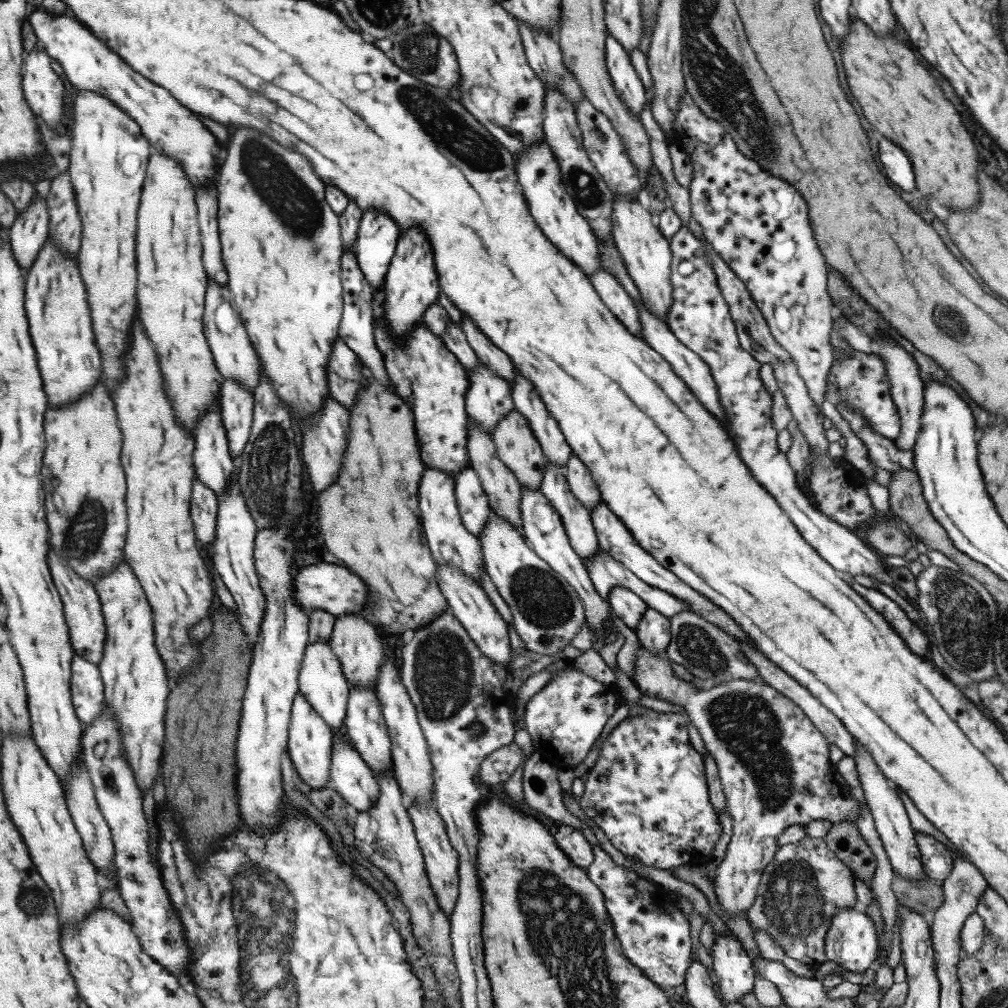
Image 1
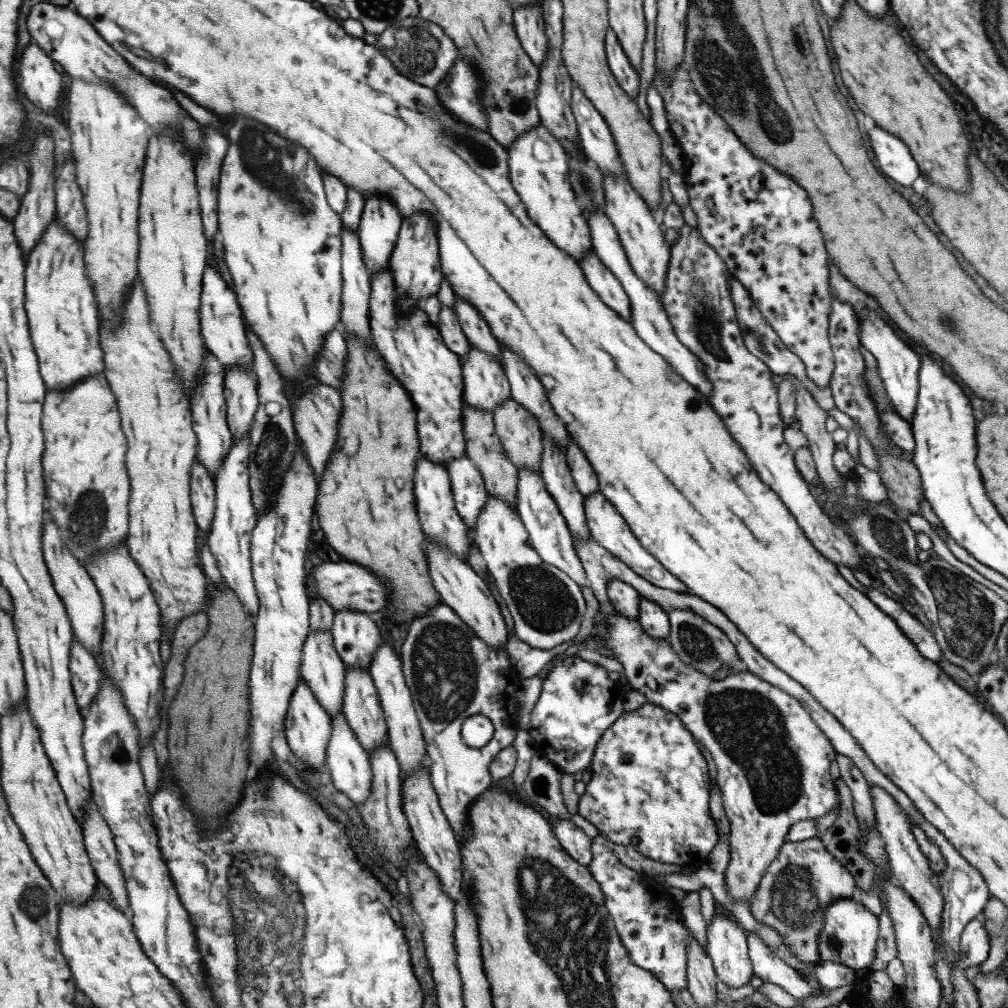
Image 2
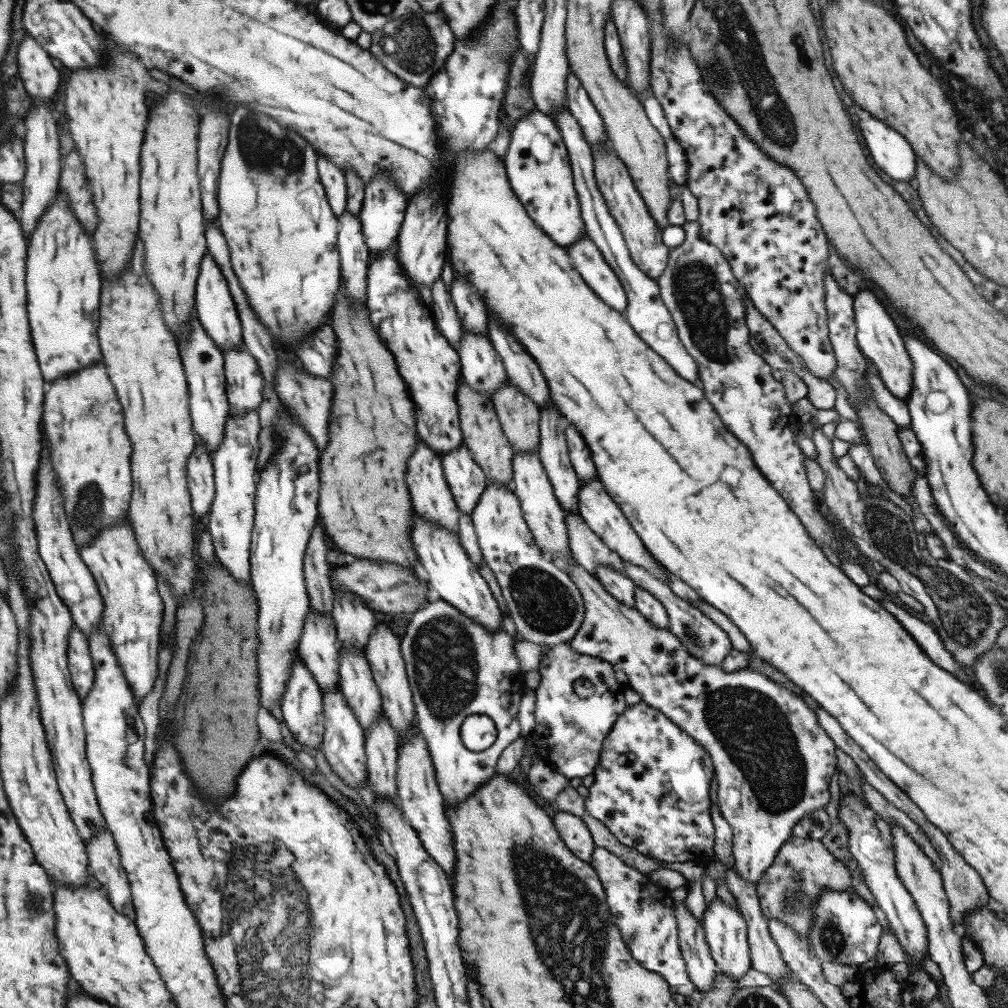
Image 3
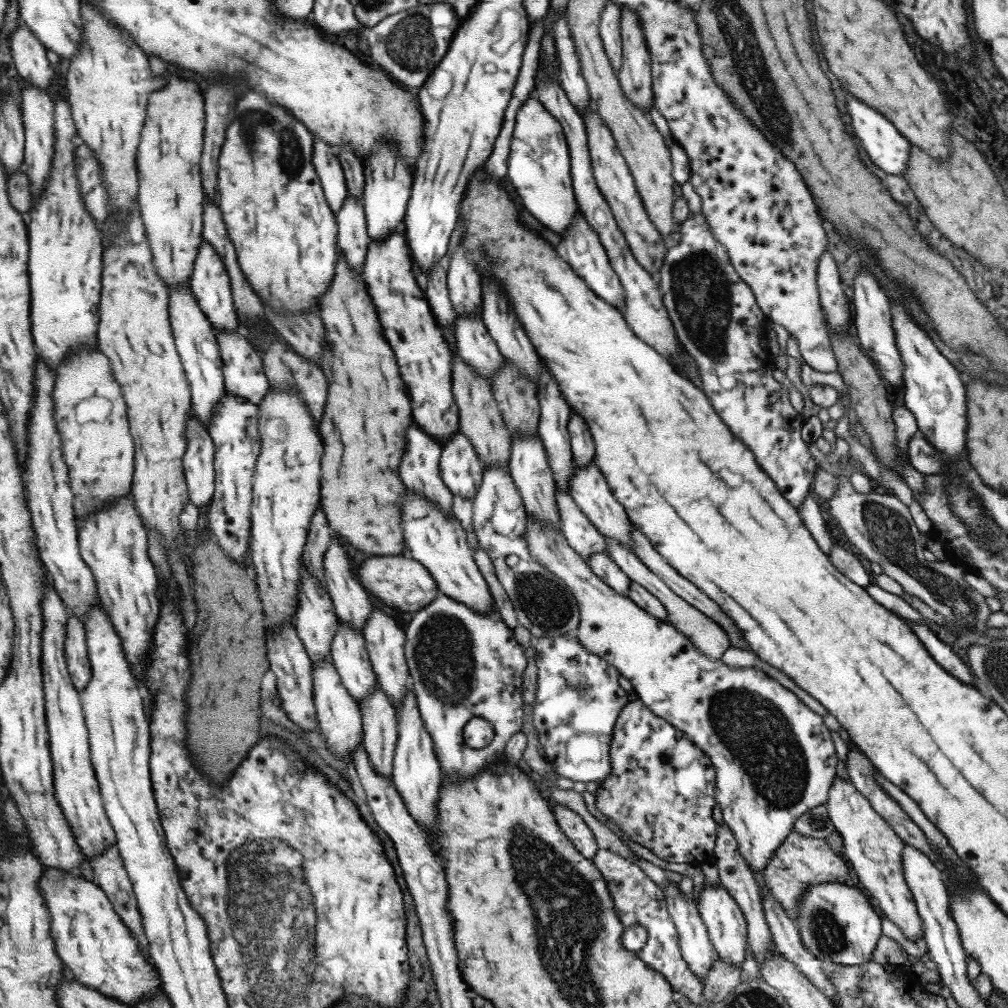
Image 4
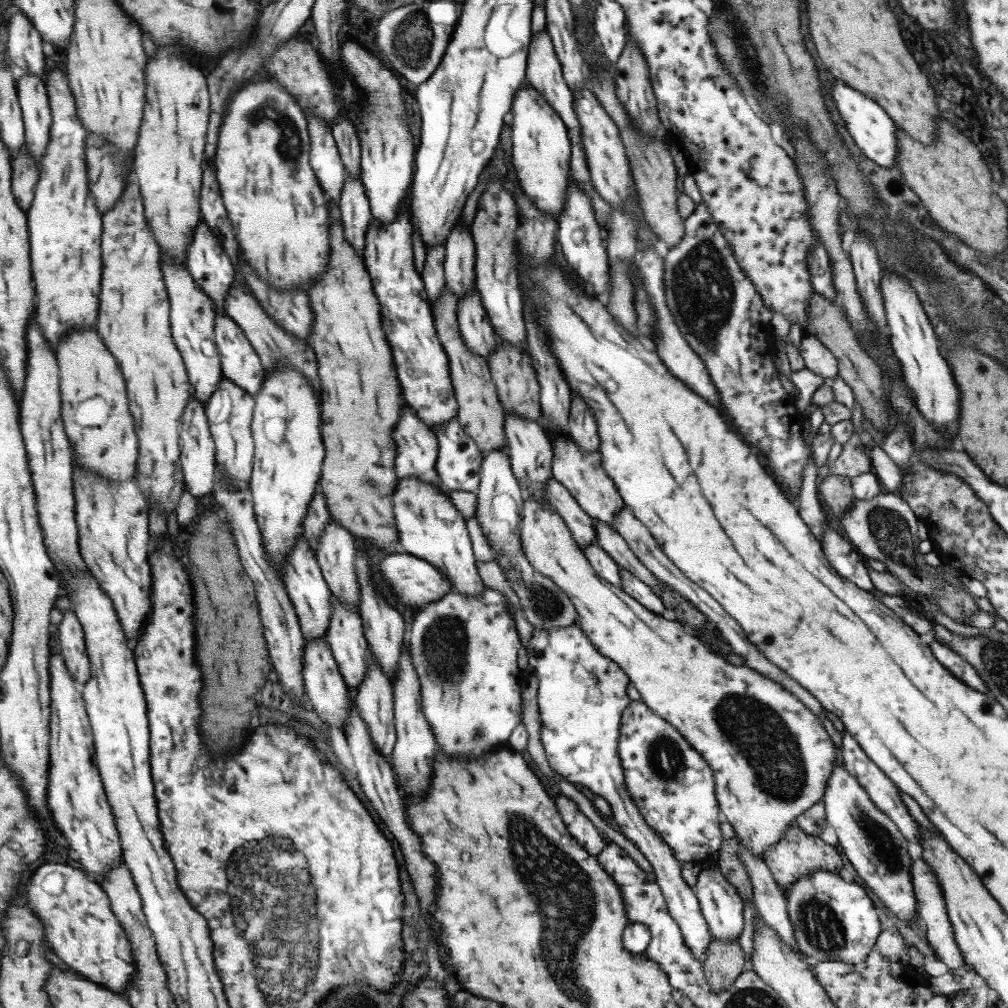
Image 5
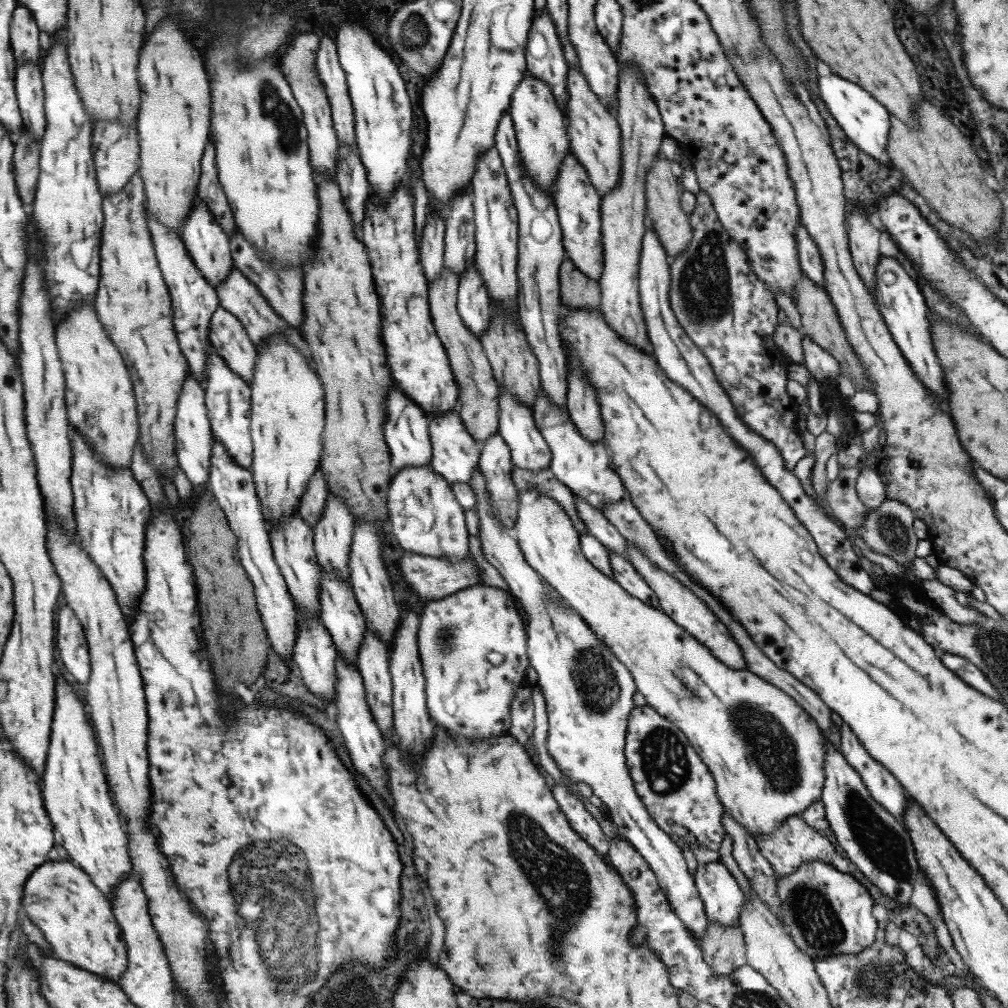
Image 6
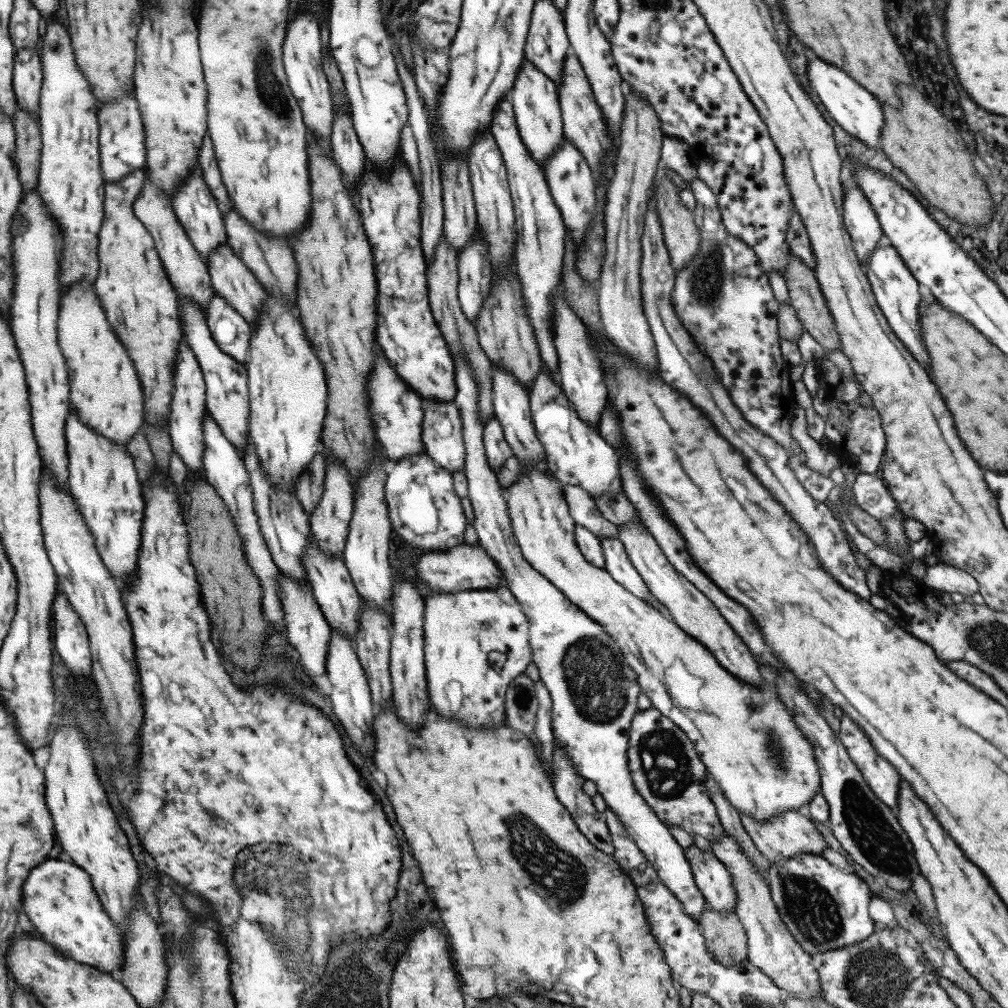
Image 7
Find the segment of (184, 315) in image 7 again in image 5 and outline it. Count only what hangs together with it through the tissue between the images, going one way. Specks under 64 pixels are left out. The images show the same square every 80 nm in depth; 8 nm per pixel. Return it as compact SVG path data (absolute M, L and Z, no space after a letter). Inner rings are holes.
M226 376L222 378L218 391L206 406L208 421L216 444L217 464L230 479L228 482L236 488L250 488L256 459L256 440L252 424L256 412L256 397L237 386Z

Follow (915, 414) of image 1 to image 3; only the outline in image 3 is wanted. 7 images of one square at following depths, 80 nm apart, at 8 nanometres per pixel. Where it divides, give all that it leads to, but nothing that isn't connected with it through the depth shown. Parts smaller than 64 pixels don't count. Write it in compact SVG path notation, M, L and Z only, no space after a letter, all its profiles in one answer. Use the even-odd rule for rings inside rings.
M863 288L853 296L852 307L858 349L877 367L880 381L885 388L895 398L906 402L912 389L912 364L900 332L893 324L885 306L878 302L877 296L869 288Z

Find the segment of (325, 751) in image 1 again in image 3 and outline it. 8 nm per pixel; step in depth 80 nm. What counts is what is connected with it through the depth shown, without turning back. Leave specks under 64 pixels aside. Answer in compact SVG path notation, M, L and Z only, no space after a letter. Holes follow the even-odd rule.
M299 648L291 674L292 680L288 684L288 690L284 694L284 700L280 707L282 718L294 739L303 747L320 748L324 743L327 722L324 715L324 694L322 693L322 688L318 686L315 677L311 675L311 669L307 669Z

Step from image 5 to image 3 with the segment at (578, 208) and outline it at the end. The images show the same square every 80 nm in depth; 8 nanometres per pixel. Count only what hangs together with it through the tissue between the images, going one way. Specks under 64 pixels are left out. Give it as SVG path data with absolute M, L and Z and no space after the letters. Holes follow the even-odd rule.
M588 236L565 248L573 268L585 284L609 307L622 313L626 309L626 294L609 265L603 260Z

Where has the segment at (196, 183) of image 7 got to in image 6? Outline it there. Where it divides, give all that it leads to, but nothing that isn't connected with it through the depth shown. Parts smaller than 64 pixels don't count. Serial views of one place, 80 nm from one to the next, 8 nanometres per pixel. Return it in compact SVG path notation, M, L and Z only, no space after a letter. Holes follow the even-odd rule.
M198 196L196 198L192 212L184 220L184 227L181 232L188 251L191 252L193 260L196 261L200 271L207 276L213 288L219 288L219 285L231 274L234 267L232 243L228 233L224 231L224 228L221 228L211 208L204 203L204 197Z

